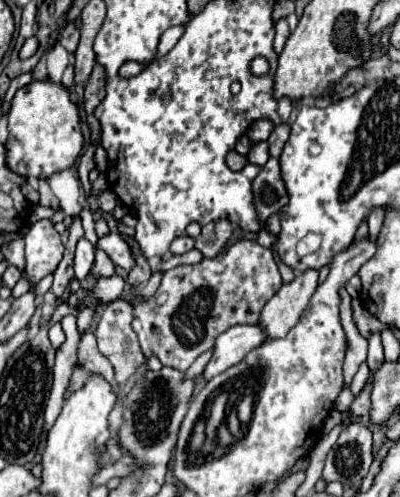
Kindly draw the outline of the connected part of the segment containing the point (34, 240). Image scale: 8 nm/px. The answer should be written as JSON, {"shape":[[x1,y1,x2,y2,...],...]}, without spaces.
{"shape":[[39,220,31,224,25,234,25,268,29,284,37,284,49,272,55,272,59,260,63,258,63,244,55,232,51,220]]}

